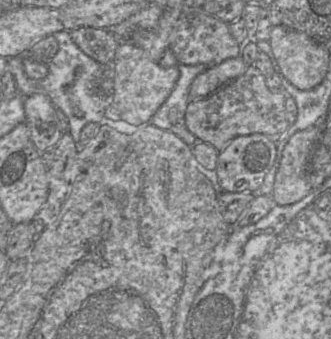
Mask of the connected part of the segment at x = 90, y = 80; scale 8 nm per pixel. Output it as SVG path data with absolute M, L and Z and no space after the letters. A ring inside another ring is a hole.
M58 31L53 36L58 42L58 51L47 64L47 76L39 80L39 83L43 88L43 93L49 97L55 108L60 109L68 118L69 133L73 140L76 143L79 142L84 122L107 125L124 134L134 133L138 127L125 121L114 121L105 117L105 110L111 103L112 97L101 90L101 84L104 81L104 65L97 65L97 61L86 55L73 42L70 31ZM74 115L82 119L78 120Z

